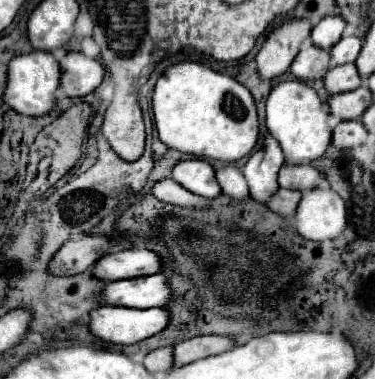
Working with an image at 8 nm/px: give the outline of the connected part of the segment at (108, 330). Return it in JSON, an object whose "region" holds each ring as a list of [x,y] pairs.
{"region":[[[100,306],[90,314],[88,330],[110,344],[136,344],[162,330],[168,324],[168,312],[164,308],[118,308]]]}

